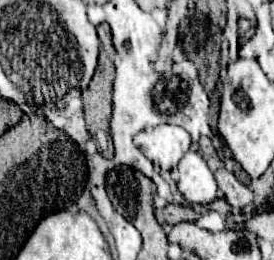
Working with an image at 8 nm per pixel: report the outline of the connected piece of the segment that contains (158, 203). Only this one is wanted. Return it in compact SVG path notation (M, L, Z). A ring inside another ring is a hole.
M159 125L153 129L145 129L135 137L135 145L153 161L155 173L159 173L156 185L158 198L154 199L154 214L156 209L164 208L167 204L184 205L184 199L177 189L176 181L171 178L170 171L177 167L181 157L189 151L189 143L189 133L177 125ZM159 195L171 195L173 199L167 201Z

